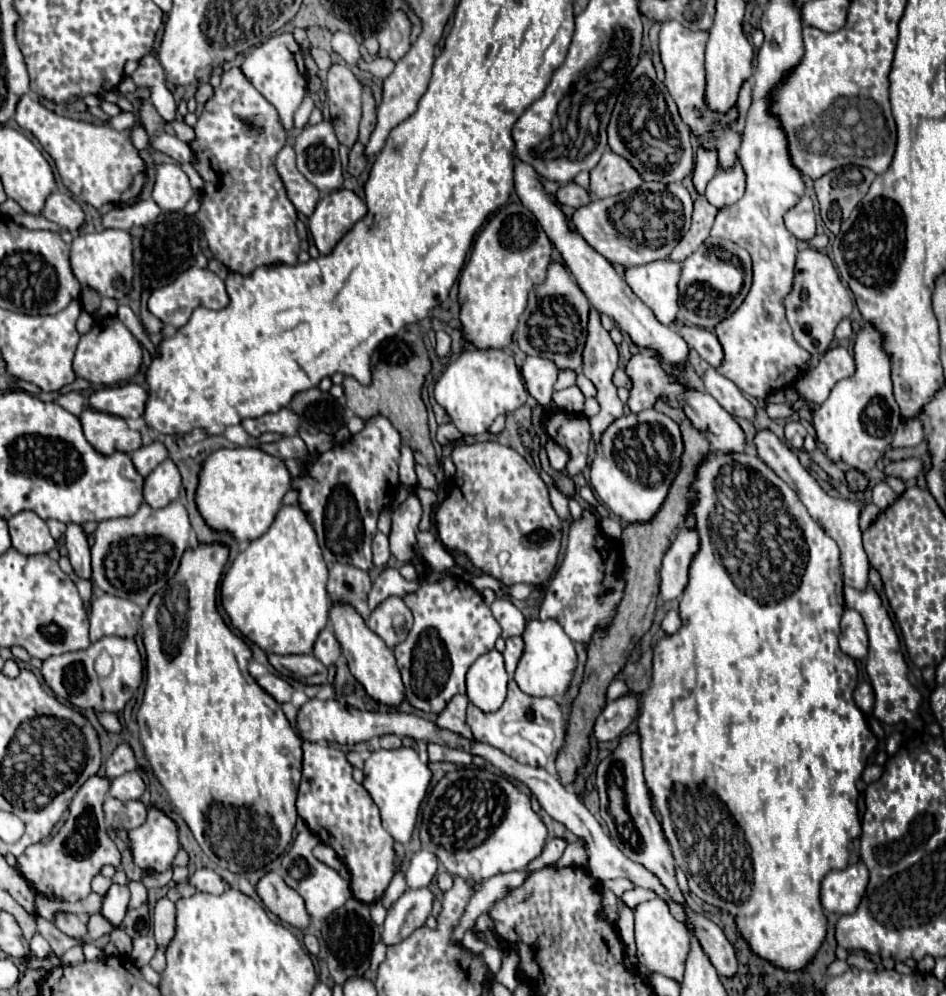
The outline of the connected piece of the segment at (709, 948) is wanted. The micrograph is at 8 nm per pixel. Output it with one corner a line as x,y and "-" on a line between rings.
666,899
668,905
670,905
670,911
674,911
674,917
678,921
684,921
684,919
690,919
694,923
694,931
698,935
698,941
702,943
702,949
706,951
706,955
710,957
712,965
716,967
718,975
724,975
724,977
734,977
738,973
738,959
736,959
736,953
734,953
734,947
728,943
726,935
722,933
722,929
712,923
708,917
704,915
698,915
694,911
688,911
684,913
680,905
676,903
670,903
670,899

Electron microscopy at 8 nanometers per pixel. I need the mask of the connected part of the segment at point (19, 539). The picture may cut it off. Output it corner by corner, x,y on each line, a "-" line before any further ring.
20,511
8,521
12,547
22,555
36,555
48,553
56,541
52,539
46,521
34,515
32,511

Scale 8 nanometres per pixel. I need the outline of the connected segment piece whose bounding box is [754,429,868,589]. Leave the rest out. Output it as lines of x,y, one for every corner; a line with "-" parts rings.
762,429
754,435
754,445
758,449
758,455
766,461
766,465
780,477
784,479
800,497
808,513
822,525
822,529
838,543
840,547
840,573
844,579
844,585
862,589
868,585
868,557
862,547
862,531
858,527
858,517
860,517
860,503
854,499
832,499
820,483
810,475
810,471
800,463
798,453
788,447
784,441
776,437
770,429

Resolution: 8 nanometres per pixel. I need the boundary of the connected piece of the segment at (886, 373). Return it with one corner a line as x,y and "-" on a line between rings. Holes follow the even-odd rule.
864,321
854,343
854,361
856,361
856,371
848,379
842,379
834,385
830,391
830,397
816,407
812,415
812,423
816,427
816,439
824,453
828,455
830,461
844,463
848,467
854,467
858,471
868,473
870,469
876,467
876,461
880,455
890,447
892,435
896,427
900,425
900,409
894,399
894,389
892,389
892,359
882,347
884,343
884,333
876,329
872,321
-
870,399
884,399
890,411
890,427
884,437
872,437
862,423
862,411
870,403

